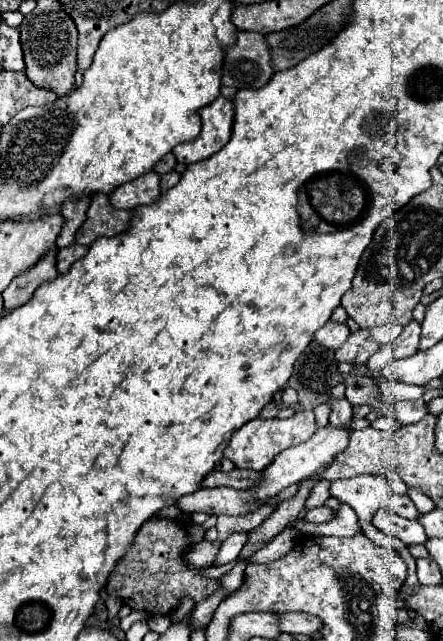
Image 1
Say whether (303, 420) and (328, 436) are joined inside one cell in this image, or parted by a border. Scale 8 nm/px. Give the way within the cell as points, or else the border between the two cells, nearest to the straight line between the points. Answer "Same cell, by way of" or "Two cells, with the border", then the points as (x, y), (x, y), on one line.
Two cells, with the border (259, 472), (269, 466), (274, 457), (282, 451), (311, 439), (319, 428)

